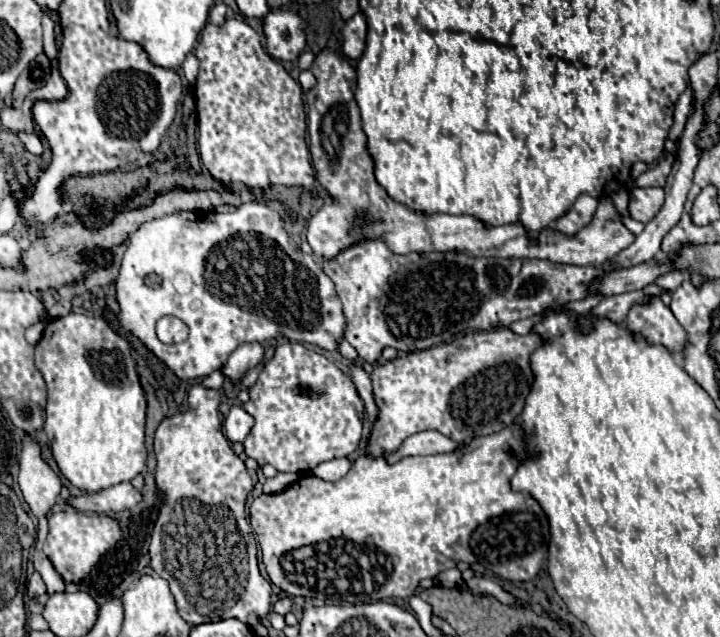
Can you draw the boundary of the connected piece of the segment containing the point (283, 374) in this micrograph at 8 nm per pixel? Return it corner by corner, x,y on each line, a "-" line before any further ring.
285,342
275,348
273,358
265,362
255,386
249,390
249,402
243,402
241,408
255,418
243,446
245,454
253,458
259,468
263,468
267,462
279,472
311,472
321,462
351,456
363,438
365,406
357,394
357,388
353,386
353,380
335,362
299,342

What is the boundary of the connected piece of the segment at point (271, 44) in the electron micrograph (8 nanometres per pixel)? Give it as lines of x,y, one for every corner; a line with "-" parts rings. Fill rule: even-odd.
293,10
267,12
263,18
267,54
281,62
293,62
305,46
303,20

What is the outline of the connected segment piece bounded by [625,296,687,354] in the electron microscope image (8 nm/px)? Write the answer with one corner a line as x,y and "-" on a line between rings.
657,296
649,298
649,304
633,306
629,310
625,328
633,334
633,340
661,344
671,354
683,352
687,346
687,332

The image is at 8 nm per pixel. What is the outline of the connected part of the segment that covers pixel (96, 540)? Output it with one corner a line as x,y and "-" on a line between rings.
65,510
49,518
49,536
43,550
65,582
79,584
89,576
91,568
99,562
99,558
107,554
111,548
115,548
119,540
121,540
121,530
115,518
101,516
101,514
99,516
85,514
79,510

